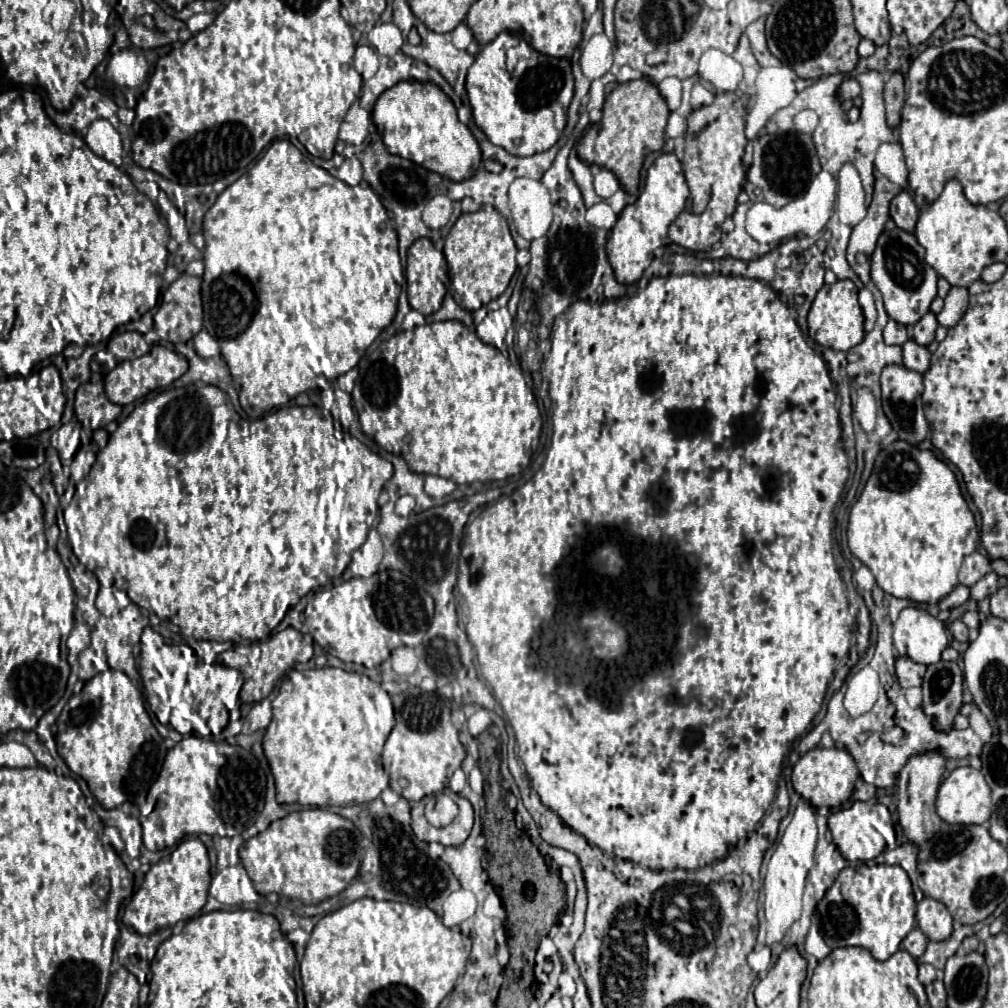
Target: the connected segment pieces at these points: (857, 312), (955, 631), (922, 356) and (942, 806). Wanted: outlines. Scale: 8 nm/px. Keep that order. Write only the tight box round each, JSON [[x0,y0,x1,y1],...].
[[808,279,864,351],[950,621,968,643],[902,339,930,375],[936,767,990,825]]

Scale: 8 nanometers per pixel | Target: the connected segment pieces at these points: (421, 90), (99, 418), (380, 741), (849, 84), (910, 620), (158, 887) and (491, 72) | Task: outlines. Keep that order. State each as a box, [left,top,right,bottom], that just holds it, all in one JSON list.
[[372,81,480,181],[74,381,122,431],[264,667,394,805],[840,77,860,101],[894,607,950,665],[122,837,210,935],[466,33,574,157]]

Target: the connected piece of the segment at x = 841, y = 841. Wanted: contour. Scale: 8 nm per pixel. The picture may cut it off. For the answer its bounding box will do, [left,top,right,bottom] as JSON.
[828,799,897,861]

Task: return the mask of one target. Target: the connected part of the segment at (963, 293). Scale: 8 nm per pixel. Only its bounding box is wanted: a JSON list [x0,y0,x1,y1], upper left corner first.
[938,287,969,327]

